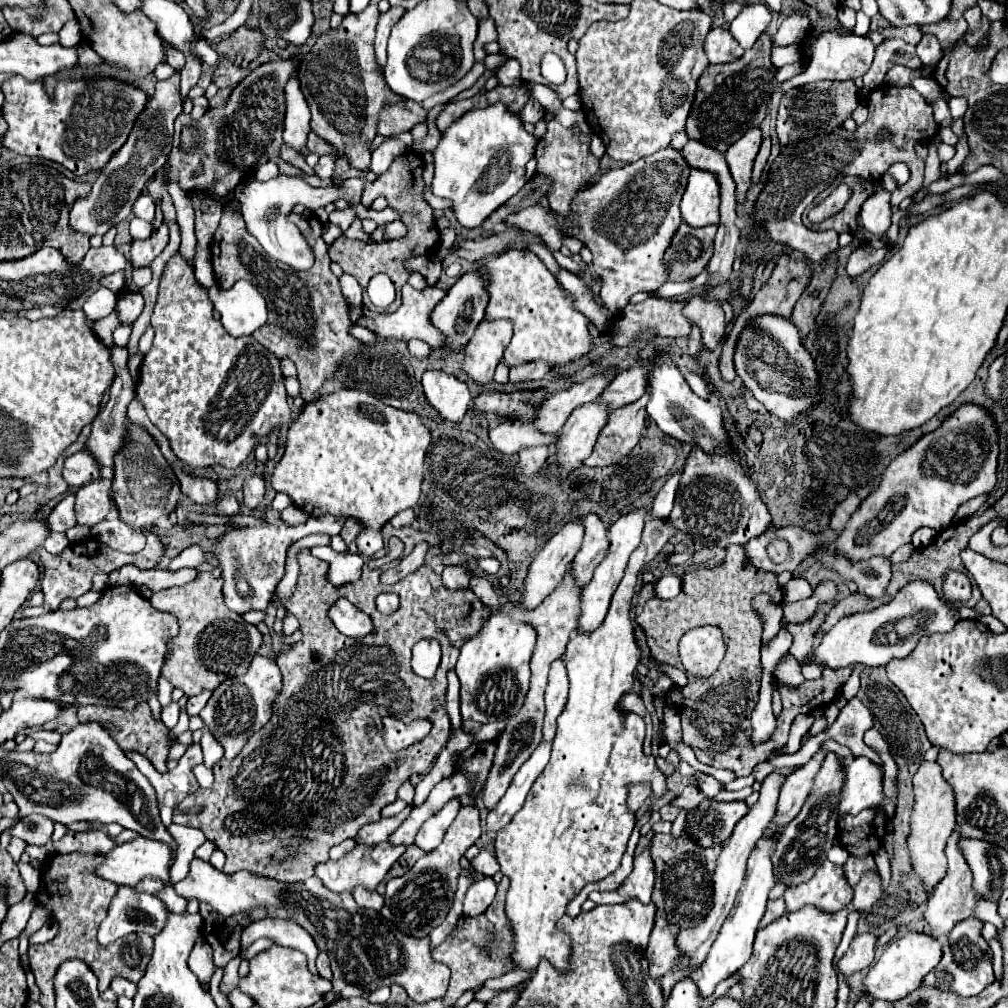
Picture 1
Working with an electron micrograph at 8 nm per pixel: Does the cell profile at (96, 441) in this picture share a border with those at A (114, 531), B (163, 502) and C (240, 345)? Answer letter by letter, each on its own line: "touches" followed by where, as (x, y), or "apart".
A: apart
B: touches (122, 446)
C: touches (134, 390)

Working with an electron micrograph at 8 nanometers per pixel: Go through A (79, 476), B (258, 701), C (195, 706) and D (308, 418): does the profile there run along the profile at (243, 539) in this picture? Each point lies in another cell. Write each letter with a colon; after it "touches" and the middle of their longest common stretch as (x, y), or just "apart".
A: apart
B: apart
C: apart
D: touches (329, 513)

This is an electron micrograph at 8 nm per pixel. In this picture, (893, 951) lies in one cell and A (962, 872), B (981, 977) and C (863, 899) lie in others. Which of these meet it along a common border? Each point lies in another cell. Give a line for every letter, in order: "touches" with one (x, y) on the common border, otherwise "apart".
A: touches (934, 937)
B: touches (936, 964)
C: apart

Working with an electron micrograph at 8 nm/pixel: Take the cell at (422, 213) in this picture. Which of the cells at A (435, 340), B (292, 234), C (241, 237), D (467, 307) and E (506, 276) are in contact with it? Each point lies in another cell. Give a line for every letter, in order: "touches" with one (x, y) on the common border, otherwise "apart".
A: touches (400, 302)
B: touches (362, 192)
C: touches (328, 254)
D: apart
E: apart

